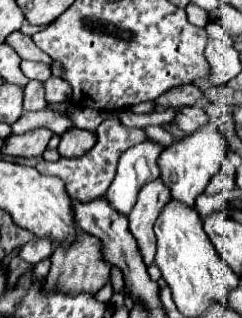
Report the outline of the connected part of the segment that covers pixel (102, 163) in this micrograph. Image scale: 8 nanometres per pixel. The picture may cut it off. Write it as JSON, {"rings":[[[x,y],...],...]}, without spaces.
{"rings":[[[107,112],[107,118],[105,122],[101,122],[101,126],[95,130],[97,132],[97,144],[81,158],[59,158],[57,162],[47,162],[47,160],[41,160],[37,164],[37,170],[41,174],[47,174],[47,176],[57,176],[65,182],[65,188],[67,188],[67,194],[73,198],[73,200],[81,200],[81,202],[89,202],[93,198],[99,198],[107,192],[107,188],[111,186],[113,178],[115,178],[115,168],[117,168],[117,160],[119,156],[129,148],[129,146],[135,146],[139,142],[143,142],[147,136],[141,128],[127,128],[121,124],[119,116],[115,112]]]}

